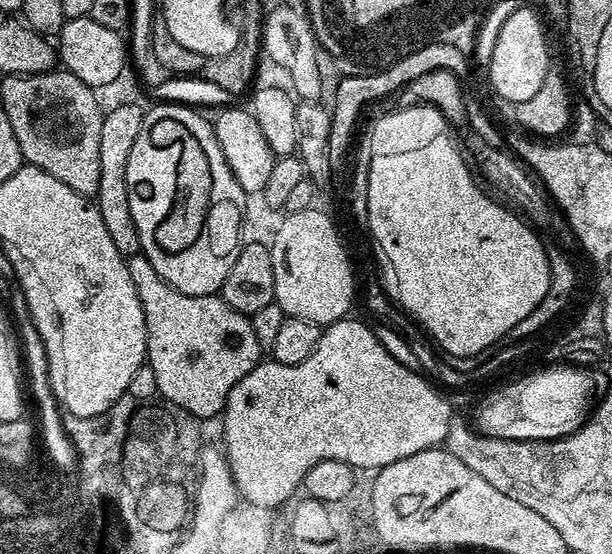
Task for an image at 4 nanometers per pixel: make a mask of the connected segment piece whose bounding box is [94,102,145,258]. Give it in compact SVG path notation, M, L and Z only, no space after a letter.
M139 103L114 106L105 111L102 122L102 175L98 177L98 190L94 197L96 208L102 214L102 222L106 222L106 230L114 246L125 258L140 252L138 226L134 226L134 217L130 214L130 194L126 190L126 162L130 158L130 150L134 150L134 142L138 139L138 130L142 130L145 109Z

